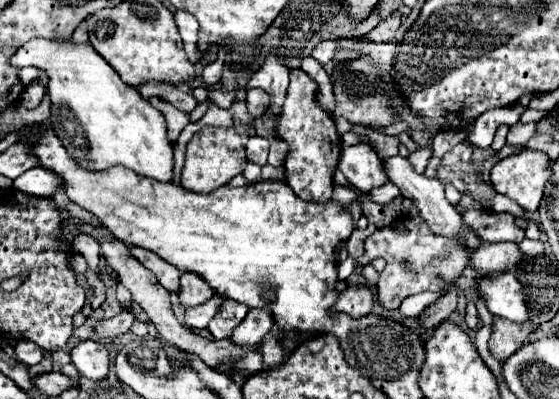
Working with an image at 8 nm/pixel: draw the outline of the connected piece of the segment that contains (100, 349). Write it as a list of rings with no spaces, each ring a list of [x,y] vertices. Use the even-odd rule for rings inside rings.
[[[85,340],[73,348],[71,362],[77,366],[81,376],[99,382],[99,380],[105,380],[109,374],[111,356],[109,356],[109,350],[101,342]]]

